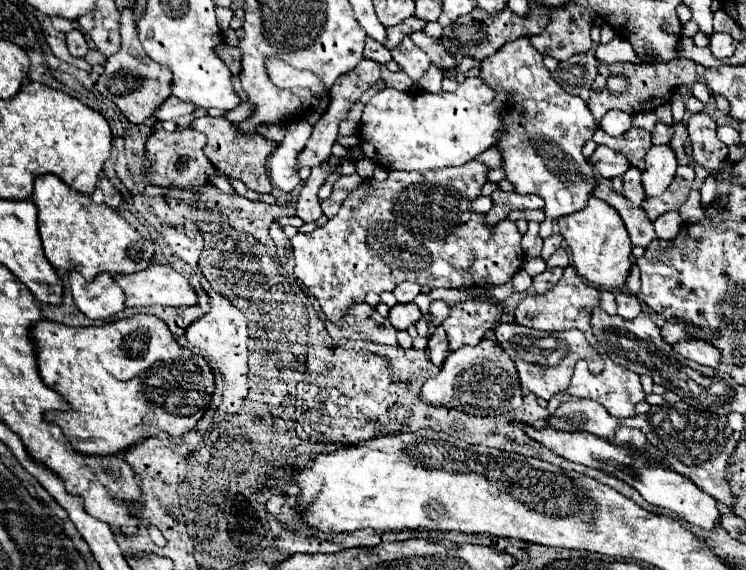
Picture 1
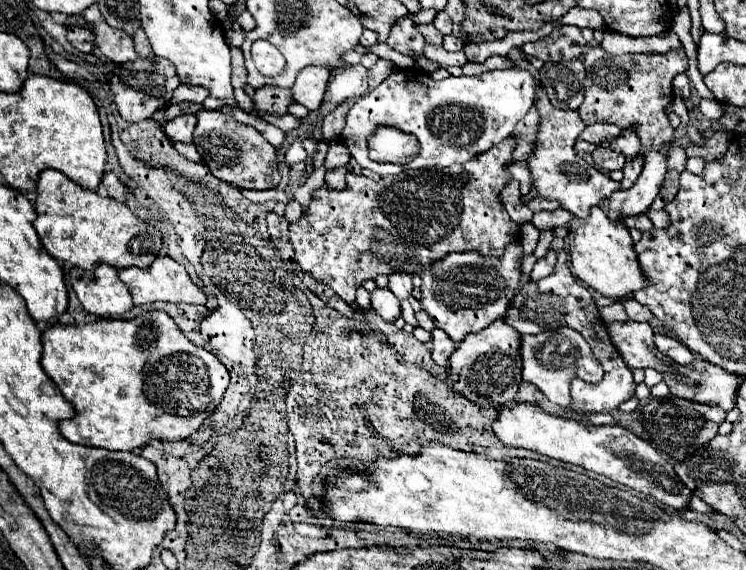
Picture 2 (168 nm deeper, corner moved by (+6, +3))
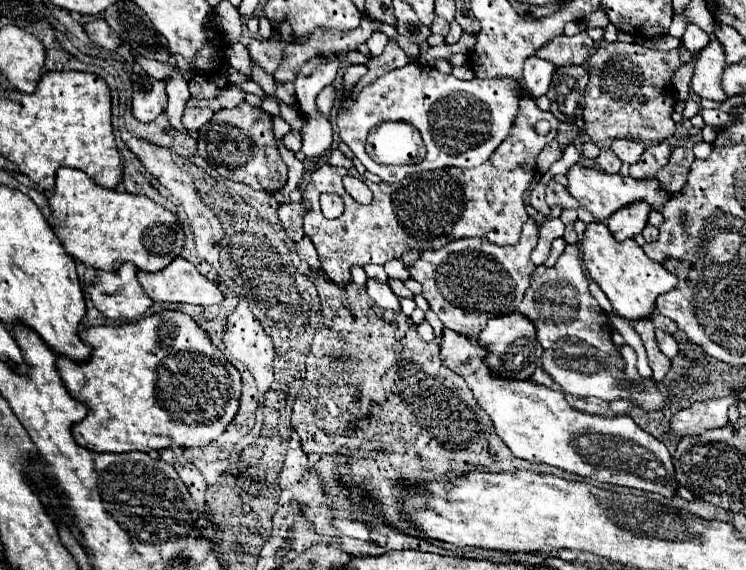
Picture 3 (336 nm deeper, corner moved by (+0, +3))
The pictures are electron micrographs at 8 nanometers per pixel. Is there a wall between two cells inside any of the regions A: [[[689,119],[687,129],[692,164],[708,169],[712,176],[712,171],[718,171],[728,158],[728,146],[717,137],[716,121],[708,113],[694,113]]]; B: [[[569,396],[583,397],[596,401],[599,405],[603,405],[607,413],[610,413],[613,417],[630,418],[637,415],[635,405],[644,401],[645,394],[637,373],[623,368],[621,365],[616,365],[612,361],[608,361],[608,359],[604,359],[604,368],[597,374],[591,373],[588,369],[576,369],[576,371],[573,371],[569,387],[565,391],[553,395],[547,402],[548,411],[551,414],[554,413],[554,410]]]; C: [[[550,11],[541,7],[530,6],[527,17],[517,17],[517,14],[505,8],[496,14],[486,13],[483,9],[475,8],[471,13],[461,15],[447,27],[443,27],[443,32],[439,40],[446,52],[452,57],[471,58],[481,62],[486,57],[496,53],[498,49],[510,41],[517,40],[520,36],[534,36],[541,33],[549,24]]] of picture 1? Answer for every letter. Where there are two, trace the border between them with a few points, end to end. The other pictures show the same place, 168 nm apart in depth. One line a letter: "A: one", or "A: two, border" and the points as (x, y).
A: one
B: one
C: one

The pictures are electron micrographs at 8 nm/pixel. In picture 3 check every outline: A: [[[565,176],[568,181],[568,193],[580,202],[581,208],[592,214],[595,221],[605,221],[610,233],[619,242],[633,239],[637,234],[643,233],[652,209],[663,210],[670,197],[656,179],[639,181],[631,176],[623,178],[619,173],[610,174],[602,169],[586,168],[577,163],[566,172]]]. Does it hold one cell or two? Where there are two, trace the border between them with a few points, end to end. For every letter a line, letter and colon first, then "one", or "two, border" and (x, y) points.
A: two, border (653, 208), (643, 199), (637, 200), (619, 207), (604, 220)

